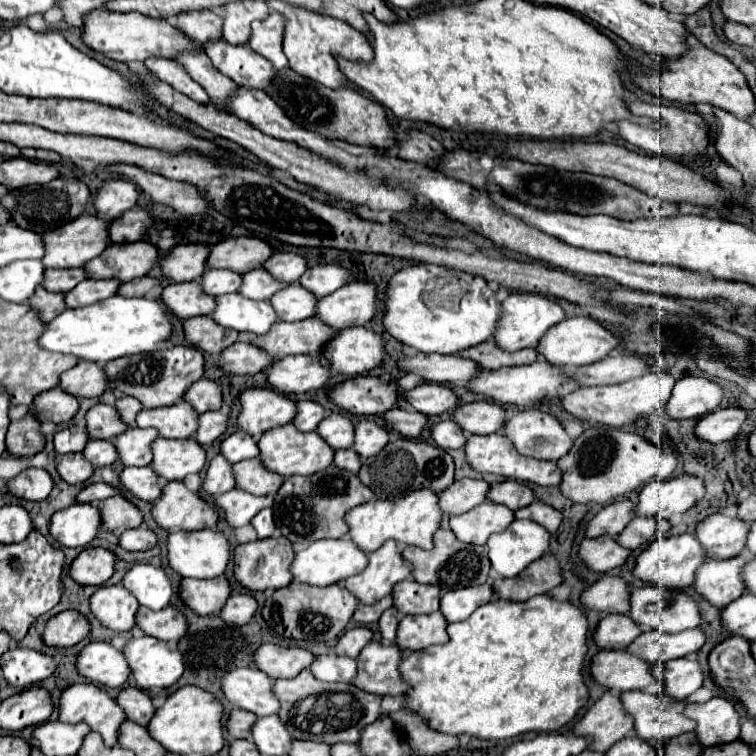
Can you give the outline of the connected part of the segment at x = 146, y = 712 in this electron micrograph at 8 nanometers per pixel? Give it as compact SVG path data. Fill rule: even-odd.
M138 687L122 689L116 701L126 711L128 719L138 721L138 725L144 725L144 727L150 723L150 719L156 713L150 695L146 691L142 691L142 689L138 689Z

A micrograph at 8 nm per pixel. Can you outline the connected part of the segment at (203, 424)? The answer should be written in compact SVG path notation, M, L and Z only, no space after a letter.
M210 411L210 413L202 413L198 419L198 443L206 445L212 443L216 439L220 439L226 429L228 429L228 415L224 415L222 411Z

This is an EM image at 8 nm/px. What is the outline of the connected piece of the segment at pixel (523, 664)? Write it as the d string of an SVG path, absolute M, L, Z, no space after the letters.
M538 595L538 597L524 601L524 603L494 599L494 601L478 607L468 619L464 619L460 623L450 623L448 635L450 635L450 641L446 645L428 647L424 651L414 651L414 653L406 655L402 665L400 665L402 677L410 683L410 689L406 693L406 707L420 713L428 721L428 725L440 733L448 733L448 735L468 733L468 735L474 735L480 739L510 739L510 737L516 737L520 733L528 733L528 731L538 731L538 733L558 731L560 727L570 723L576 717L576 713L590 699L590 693L588 693L588 687L586 687L584 675L582 675L584 657L588 653L588 619L586 619L584 611L580 611L570 601L558 601L558 599L552 599L548 595Z

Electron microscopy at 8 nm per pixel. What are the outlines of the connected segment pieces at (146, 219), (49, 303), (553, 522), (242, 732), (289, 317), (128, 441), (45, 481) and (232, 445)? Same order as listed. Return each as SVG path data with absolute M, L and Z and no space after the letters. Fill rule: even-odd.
M134 207L130 209L130 213L124 213L122 217L114 219L114 229L110 229L110 241L114 243L140 241L154 225L156 225L156 219L148 211Z
M44 287L38 289L38 293L34 293L34 297L30 299L30 305L40 309L40 317L44 323L50 323L54 317L58 317L62 313L62 309L66 309L64 295L46 291Z
M534 501L532 505L528 505L524 509L518 509L514 515L516 515L516 519L536 521L538 525L546 527L550 533L556 533L560 523L562 523L562 513L556 511L554 507L542 503L542 501Z
M234 709L226 727L232 739L250 739L252 737L252 725L256 723L258 717L254 713L248 713L244 709Z
M290 285L276 293L270 303L274 305L280 321L304 321L316 315L318 297L302 285Z
M128 429L126 433L122 433L122 437L114 439L114 445L120 453L120 461L126 467L142 467L142 465L150 465L152 463L152 443L158 437L156 429Z
M30 467L22 471L18 477L10 479L8 487L10 487L10 493L16 497L30 499L30 501L44 501L52 491L54 481L48 475L48 471Z
M236 431L230 437L226 437L220 445L220 451L230 463L238 463L238 461L252 459L252 457L260 455L258 441L246 431Z

